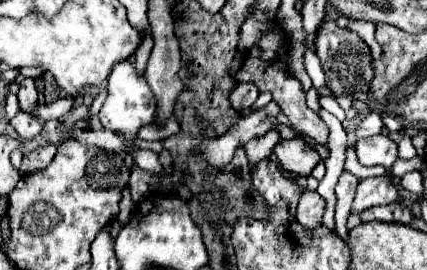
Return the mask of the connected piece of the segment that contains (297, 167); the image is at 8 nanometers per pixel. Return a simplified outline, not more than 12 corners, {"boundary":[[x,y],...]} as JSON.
{"boundary":[[302,137],[280,139],[274,155],[296,177],[310,175],[318,151]]}

